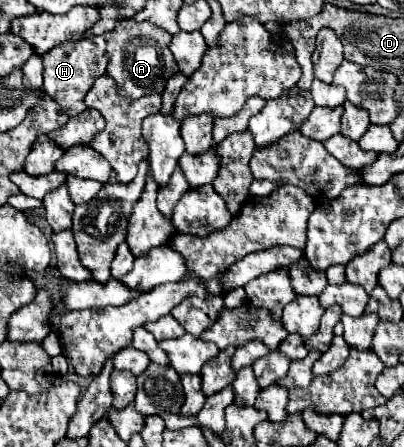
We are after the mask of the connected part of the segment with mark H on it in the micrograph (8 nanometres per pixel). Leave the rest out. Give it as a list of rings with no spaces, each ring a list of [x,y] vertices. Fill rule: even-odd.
[[[90,37],[74,43],[60,43],[44,57],[44,91],[54,99],[70,117],[86,111],[84,95],[90,91],[92,83],[106,73],[106,41],[104,37]]]

